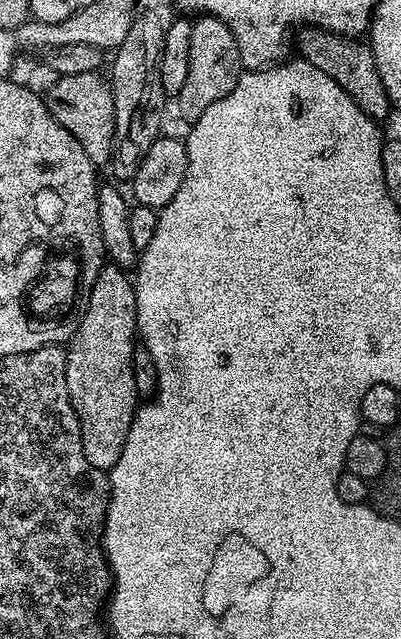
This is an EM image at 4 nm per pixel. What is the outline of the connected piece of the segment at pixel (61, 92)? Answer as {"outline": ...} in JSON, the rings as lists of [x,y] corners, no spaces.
{"outline":[[[92,71],[91,73],[75,73],[74,75],[63,75],[59,81],[55,81],[55,89],[51,89],[48,95],[44,96],[45,107],[83,145],[83,153],[91,157],[95,165],[108,164],[113,157],[113,134],[115,133],[115,101],[113,100],[113,84],[104,74]]]}

